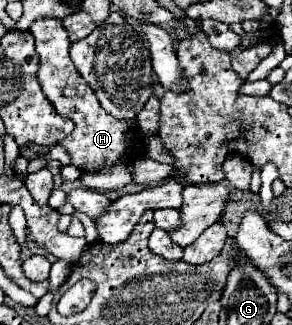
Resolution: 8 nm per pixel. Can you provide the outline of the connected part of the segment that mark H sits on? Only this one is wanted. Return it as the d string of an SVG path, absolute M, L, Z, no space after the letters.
M44 18L36 20L34 26L30 26L30 32L36 36L36 52L40 56L38 62L38 82L42 86L42 92L46 94L48 102L56 108L58 114L70 118L76 124L76 130L66 136L58 146L62 146L68 156L70 164L80 168L82 172L94 174L98 170L106 170L114 166L122 158L132 158L142 152L144 138L136 126L136 122L118 120L112 114L106 114L102 110L96 94L90 90L90 86L84 82L84 78L74 68L70 56L68 56L68 34L66 28L58 18Z

